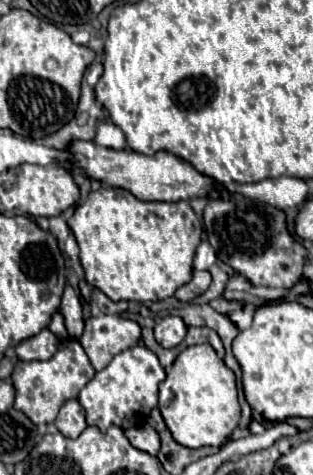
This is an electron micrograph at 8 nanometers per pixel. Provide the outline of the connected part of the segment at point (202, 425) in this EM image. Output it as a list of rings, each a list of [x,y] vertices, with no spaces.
[[[211,344],[185,348],[173,362],[165,382],[159,384],[159,410],[173,438],[181,446],[221,446],[237,428],[241,418],[233,370],[225,366]]]

